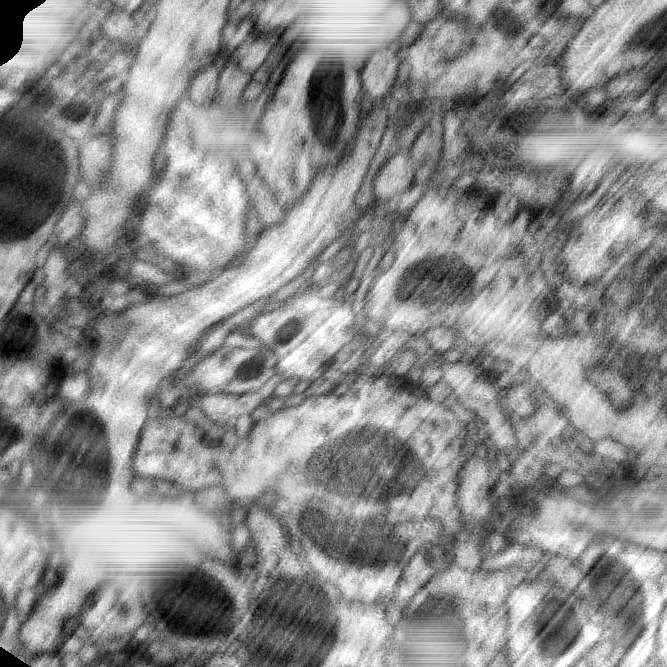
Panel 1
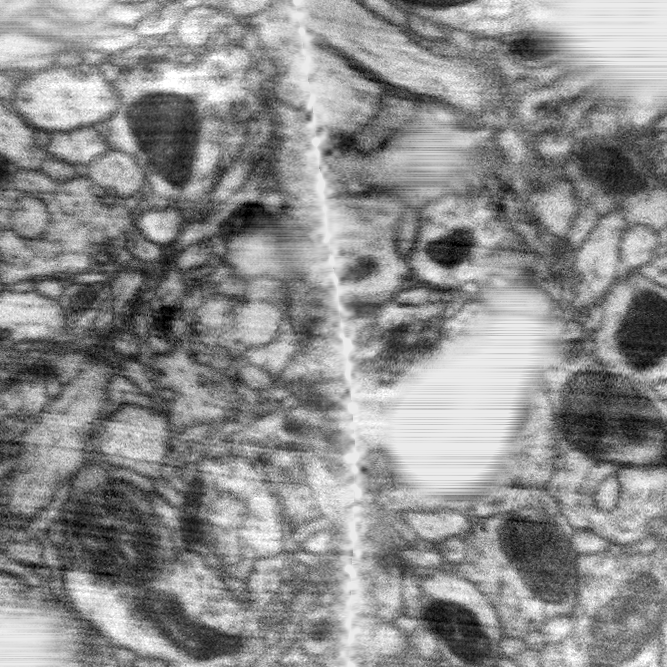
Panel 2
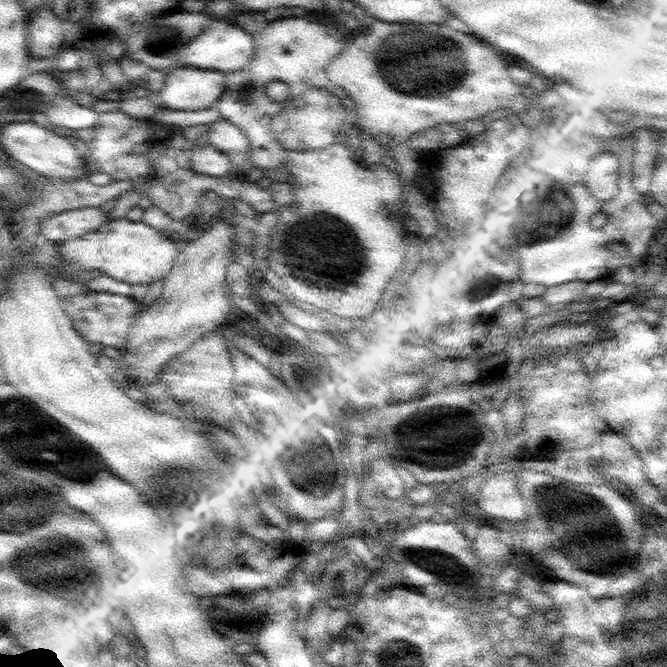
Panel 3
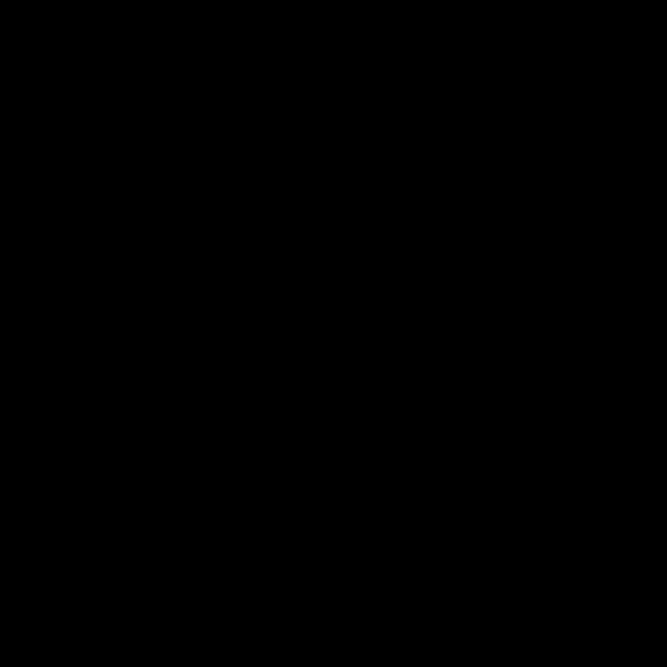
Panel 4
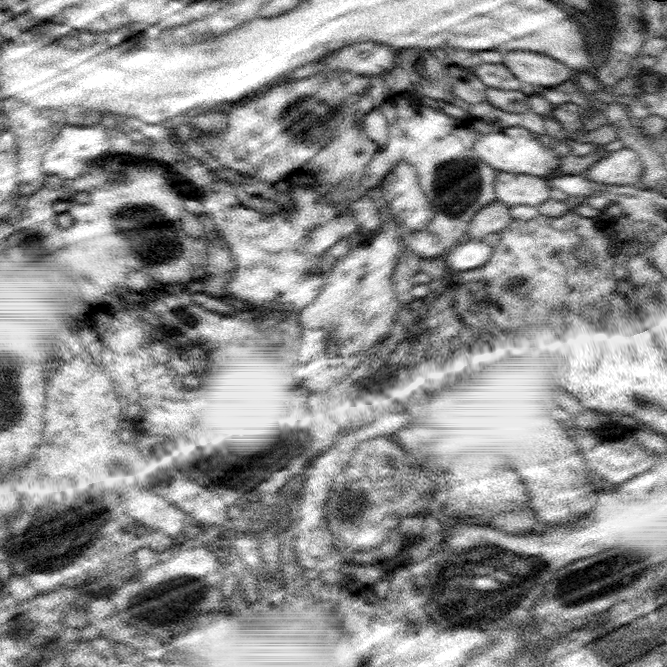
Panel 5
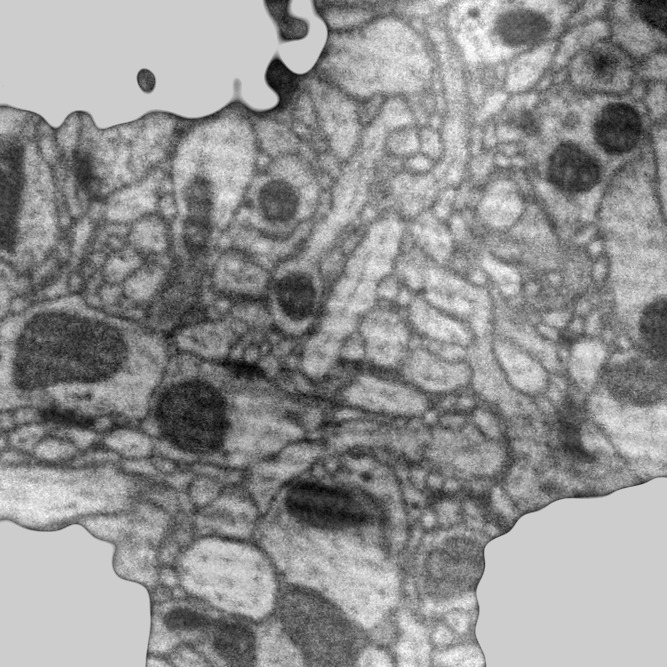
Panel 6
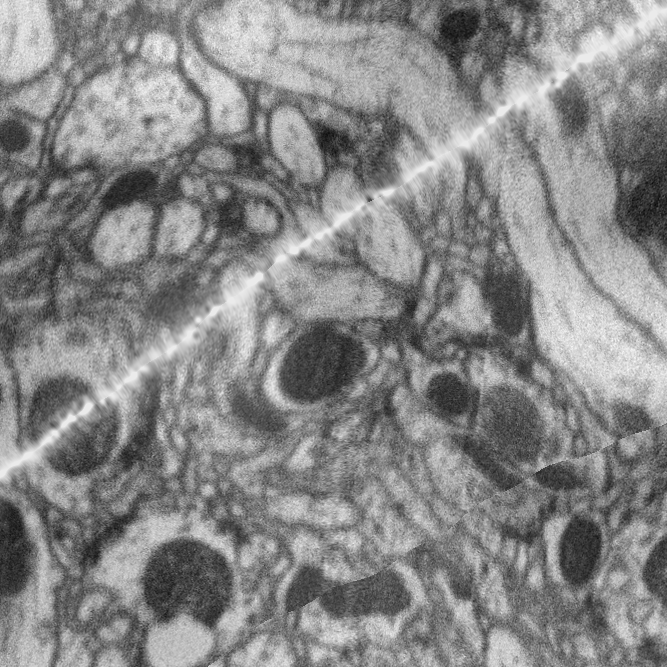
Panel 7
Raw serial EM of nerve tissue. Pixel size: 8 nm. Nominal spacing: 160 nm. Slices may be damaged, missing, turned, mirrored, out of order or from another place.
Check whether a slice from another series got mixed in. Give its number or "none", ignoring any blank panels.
6

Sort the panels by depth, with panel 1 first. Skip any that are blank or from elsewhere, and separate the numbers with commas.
1, 2, 5, 3, 7

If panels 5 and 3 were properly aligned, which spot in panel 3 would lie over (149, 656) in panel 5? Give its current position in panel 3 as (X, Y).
(478, 641)

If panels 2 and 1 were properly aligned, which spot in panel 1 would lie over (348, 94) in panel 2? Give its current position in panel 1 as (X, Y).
(177, 248)

